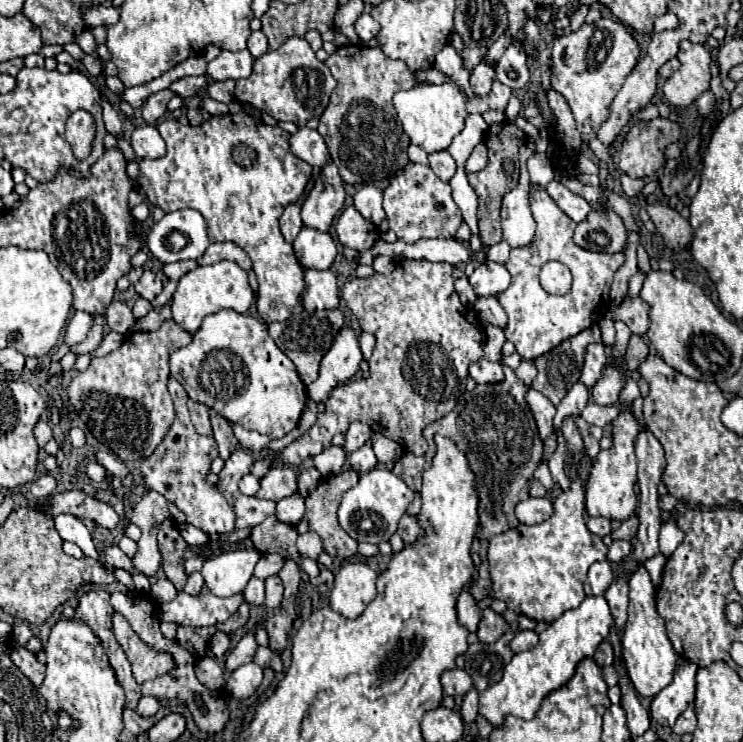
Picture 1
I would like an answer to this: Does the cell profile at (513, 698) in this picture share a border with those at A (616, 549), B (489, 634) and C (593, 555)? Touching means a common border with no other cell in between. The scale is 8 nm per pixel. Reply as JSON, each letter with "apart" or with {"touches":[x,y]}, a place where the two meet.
{"A":"apart","B":"apart","C":{"touches":[567,610]}}

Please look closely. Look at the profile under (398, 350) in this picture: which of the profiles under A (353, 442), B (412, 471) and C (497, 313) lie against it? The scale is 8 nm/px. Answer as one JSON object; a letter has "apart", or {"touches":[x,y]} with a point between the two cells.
{"A":{"touches":[362,423]},"B":{"touches":[414,453]},"C":{"touches":[477,315]}}

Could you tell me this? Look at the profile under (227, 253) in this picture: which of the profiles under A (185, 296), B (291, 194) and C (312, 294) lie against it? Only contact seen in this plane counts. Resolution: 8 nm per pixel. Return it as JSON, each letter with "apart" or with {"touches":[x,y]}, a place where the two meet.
{"A":{"touches":[230,261]},"B":{"touches":[240,247]},"C":"apart"}

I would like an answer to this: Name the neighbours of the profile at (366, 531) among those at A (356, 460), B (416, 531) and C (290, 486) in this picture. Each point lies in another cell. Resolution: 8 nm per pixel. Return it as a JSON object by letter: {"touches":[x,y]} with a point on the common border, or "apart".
{"A":{"touches":[368,471]},"B":{"touches":[398,522]},"C":"apart"}

